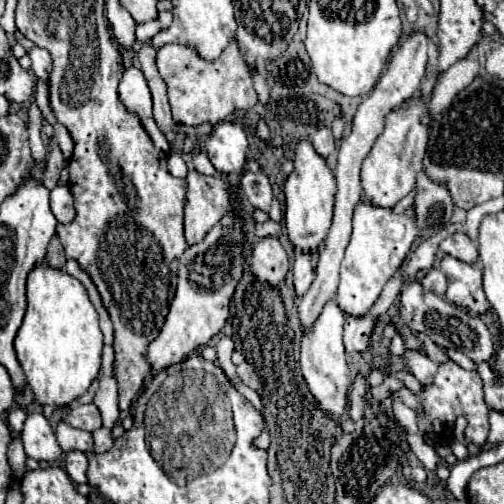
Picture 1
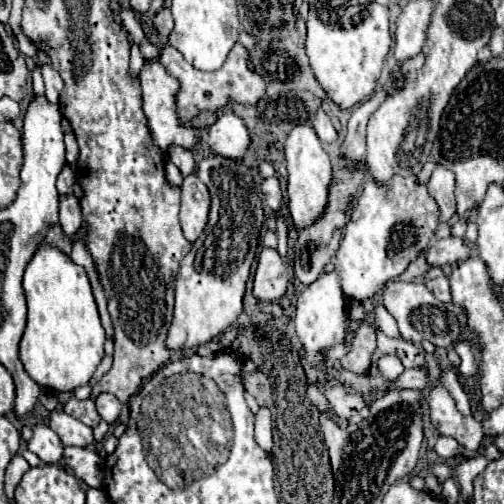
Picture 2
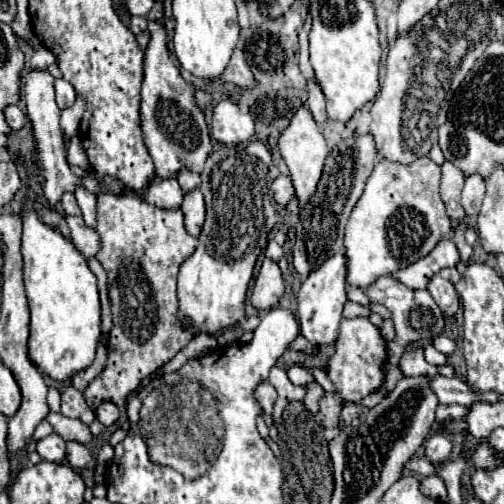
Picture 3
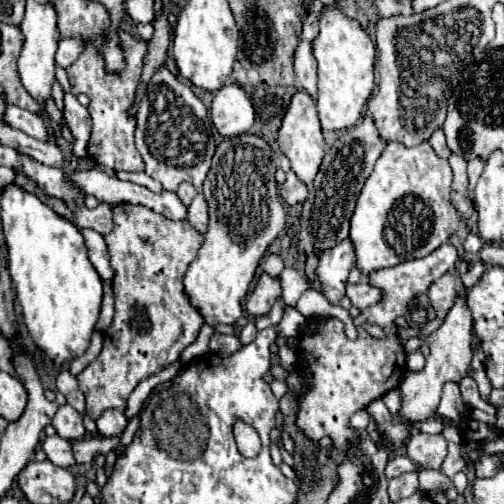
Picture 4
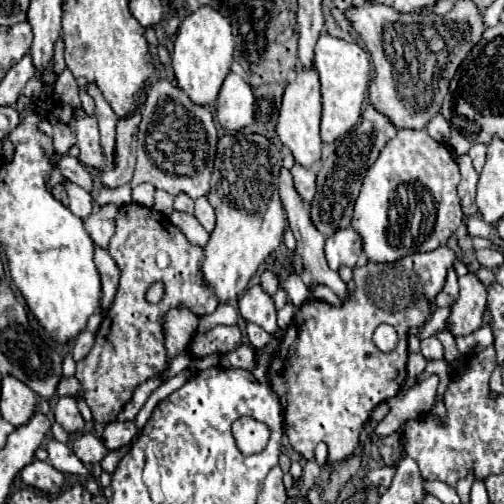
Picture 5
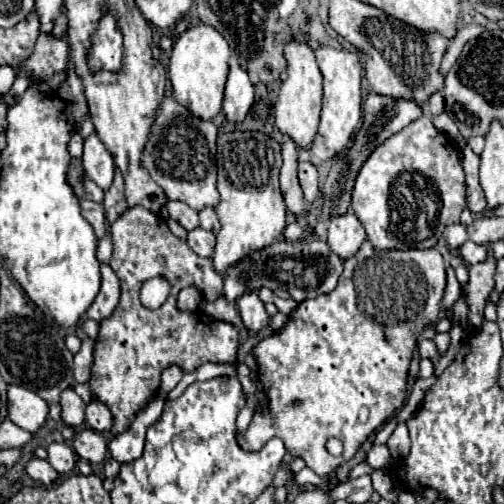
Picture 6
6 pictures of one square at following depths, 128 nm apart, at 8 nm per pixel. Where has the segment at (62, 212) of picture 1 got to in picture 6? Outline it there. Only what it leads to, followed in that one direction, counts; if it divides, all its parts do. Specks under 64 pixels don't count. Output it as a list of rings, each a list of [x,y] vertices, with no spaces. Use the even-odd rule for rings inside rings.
[[[102,264],[100,270],[102,270],[102,286],[100,286],[96,300],[92,302],[92,306],[86,312],[86,318],[96,320],[96,322],[110,318],[120,302],[120,282],[118,282],[116,274],[106,264]]]

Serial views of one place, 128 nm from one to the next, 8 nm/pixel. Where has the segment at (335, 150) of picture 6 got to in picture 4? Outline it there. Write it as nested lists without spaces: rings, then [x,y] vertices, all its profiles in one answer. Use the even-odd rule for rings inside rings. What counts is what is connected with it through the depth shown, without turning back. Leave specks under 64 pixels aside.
[[[326,8],[320,18],[320,34],[314,40],[314,56],[318,60],[316,102],[322,132],[352,128],[374,90],[374,42],[358,22],[346,18],[338,8]]]

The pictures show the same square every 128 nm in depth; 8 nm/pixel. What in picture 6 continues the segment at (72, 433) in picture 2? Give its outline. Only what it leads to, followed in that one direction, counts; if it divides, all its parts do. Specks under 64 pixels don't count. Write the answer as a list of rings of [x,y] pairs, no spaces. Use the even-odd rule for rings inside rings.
[[[72,388],[60,394],[60,406],[62,406],[62,420],[68,426],[80,428],[84,424],[84,402]]]

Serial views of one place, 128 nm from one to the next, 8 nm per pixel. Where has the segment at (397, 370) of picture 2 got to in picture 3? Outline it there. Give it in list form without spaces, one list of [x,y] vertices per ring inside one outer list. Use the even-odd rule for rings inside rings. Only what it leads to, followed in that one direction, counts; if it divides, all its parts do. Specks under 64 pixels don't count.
[[[382,276],[380,280],[376,280],[368,288],[364,288],[364,292],[370,298],[370,302],[378,302],[392,312],[392,320],[396,326],[396,340],[388,344],[388,362],[394,366],[398,366],[398,360],[404,354],[404,346],[408,342],[412,342],[412,340],[430,342],[444,328],[444,316],[442,316],[440,308],[436,306],[436,302],[432,300],[428,290],[410,290],[404,284],[392,280],[390,276]]]

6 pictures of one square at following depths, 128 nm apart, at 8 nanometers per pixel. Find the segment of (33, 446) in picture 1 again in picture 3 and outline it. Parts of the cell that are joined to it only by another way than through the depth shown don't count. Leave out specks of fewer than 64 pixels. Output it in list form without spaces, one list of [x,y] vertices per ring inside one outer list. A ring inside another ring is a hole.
[[[50,434],[38,440],[36,452],[48,462],[62,462],[66,458],[66,442],[58,434]]]

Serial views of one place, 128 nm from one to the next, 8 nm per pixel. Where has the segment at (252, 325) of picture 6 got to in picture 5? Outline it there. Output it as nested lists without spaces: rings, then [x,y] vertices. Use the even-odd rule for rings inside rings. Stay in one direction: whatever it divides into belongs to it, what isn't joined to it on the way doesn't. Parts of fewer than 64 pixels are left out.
[[[252,286],[242,296],[238,296],[238,306],[246,322],[254,322],[269,334],[278,331],[278,338],[283,336],[284,331],[277,325],[277,310],[274,308],[274,302],[260,286]]]

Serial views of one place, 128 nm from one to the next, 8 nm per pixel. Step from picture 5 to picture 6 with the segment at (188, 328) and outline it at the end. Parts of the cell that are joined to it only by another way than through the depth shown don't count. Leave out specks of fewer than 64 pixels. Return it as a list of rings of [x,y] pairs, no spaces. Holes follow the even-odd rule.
[[[188,286],[178,294],[178,308],[180,310],[194,312],[194,310],[198,310],[200,302],[202,302],[202,294],[194,286]],[[178,366],[166,368],[166,372],[164,372],[164,376],[162,376],[162,382],[160,382],[160,394],[166,396],[166,394],[180,382],[182,376],[184,376],[184,372],[182,372]]]

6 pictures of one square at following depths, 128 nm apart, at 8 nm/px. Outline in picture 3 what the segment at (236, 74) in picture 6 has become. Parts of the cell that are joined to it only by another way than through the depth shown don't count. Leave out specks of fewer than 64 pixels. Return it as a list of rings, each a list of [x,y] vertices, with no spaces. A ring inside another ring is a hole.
[[[222,98],[214,104],[212,136],[222,144],[248,142],[254,136],[254,120],[250,112],[242,112],[238,102]]]

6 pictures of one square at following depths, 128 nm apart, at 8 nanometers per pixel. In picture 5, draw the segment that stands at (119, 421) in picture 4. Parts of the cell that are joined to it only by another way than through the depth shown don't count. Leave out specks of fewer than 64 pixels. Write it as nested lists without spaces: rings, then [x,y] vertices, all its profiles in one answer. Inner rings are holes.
[[[110,422],[102,430],[102,440],[108,450],[120,450],[132,444],[138,436],[136,422]]]

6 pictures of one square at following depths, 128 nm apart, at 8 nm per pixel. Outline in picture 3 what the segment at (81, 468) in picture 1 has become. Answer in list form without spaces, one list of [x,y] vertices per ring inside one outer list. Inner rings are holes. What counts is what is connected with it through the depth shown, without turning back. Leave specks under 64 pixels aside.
[[[68,442],[66,458],[68,458],[72,468],[84,468],[84,466],[90,464],[92,454],[90,454],[90,450],[84,444],[80,444],[80,442]]]

